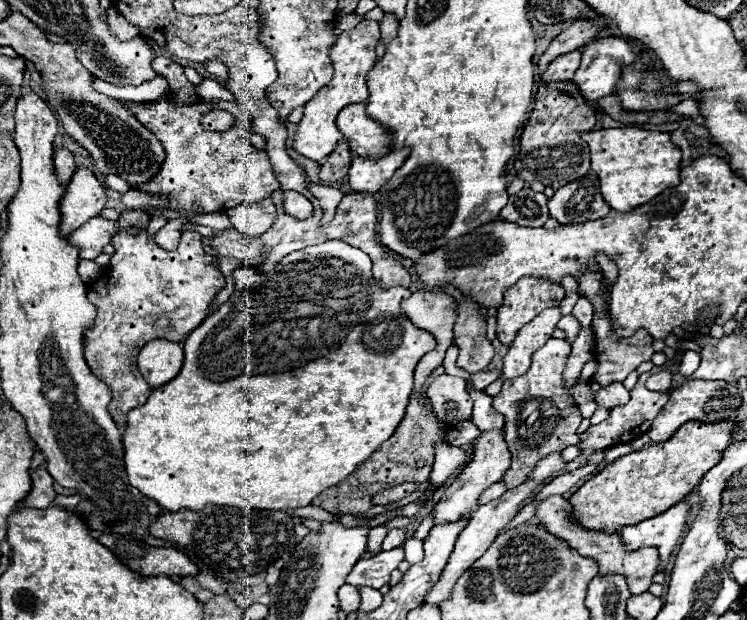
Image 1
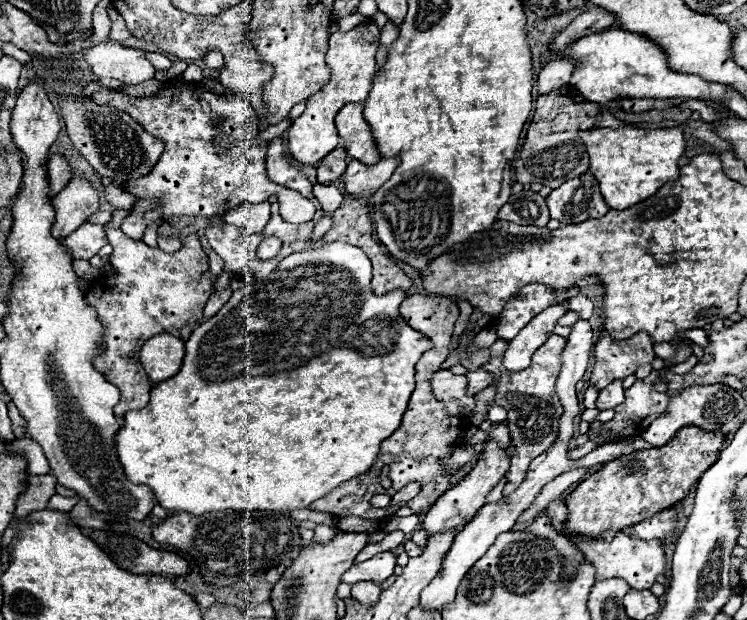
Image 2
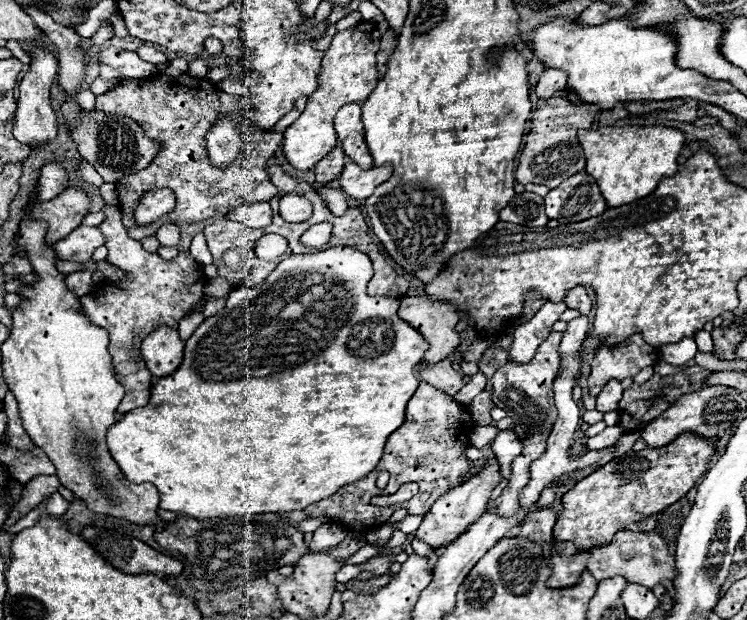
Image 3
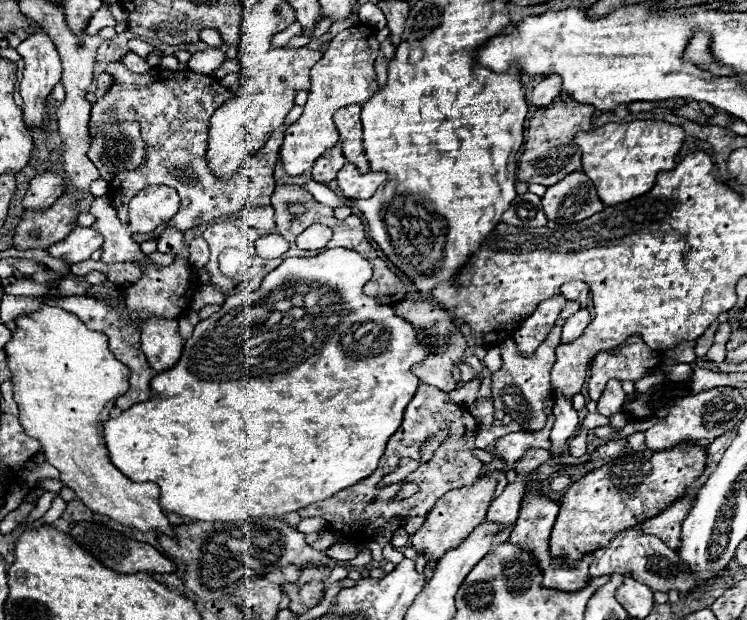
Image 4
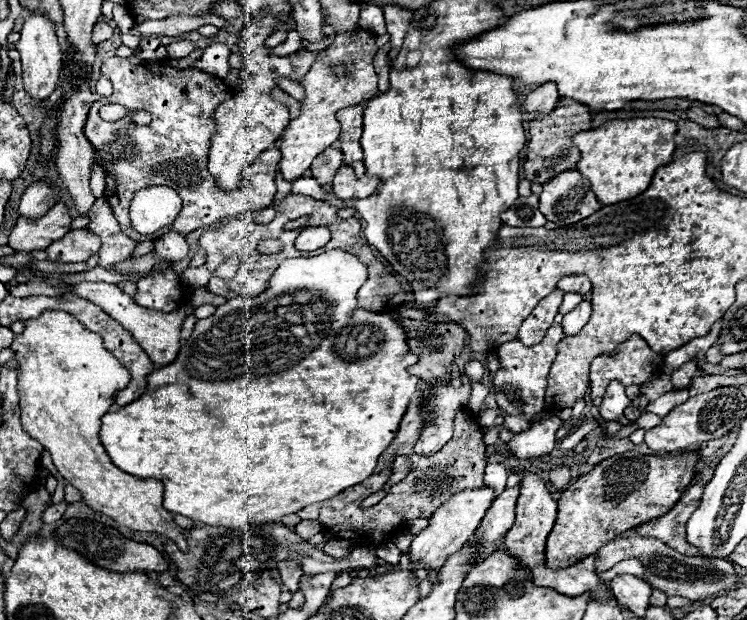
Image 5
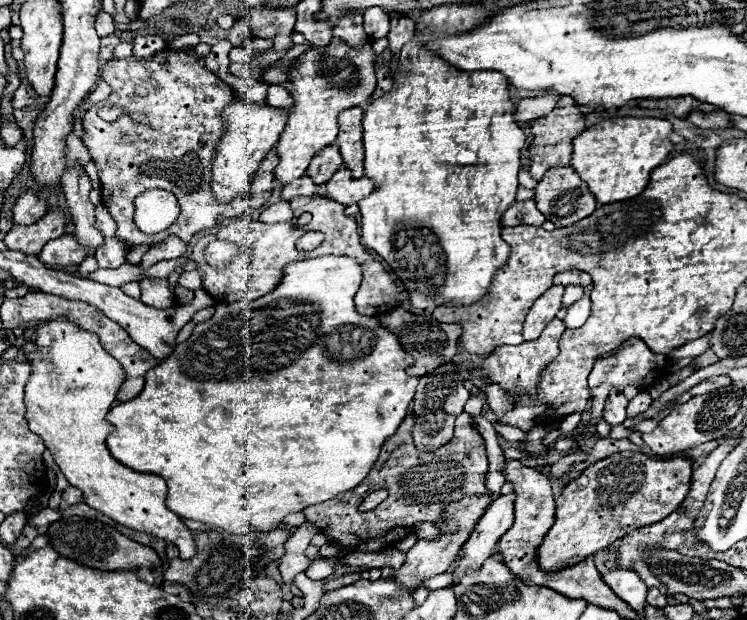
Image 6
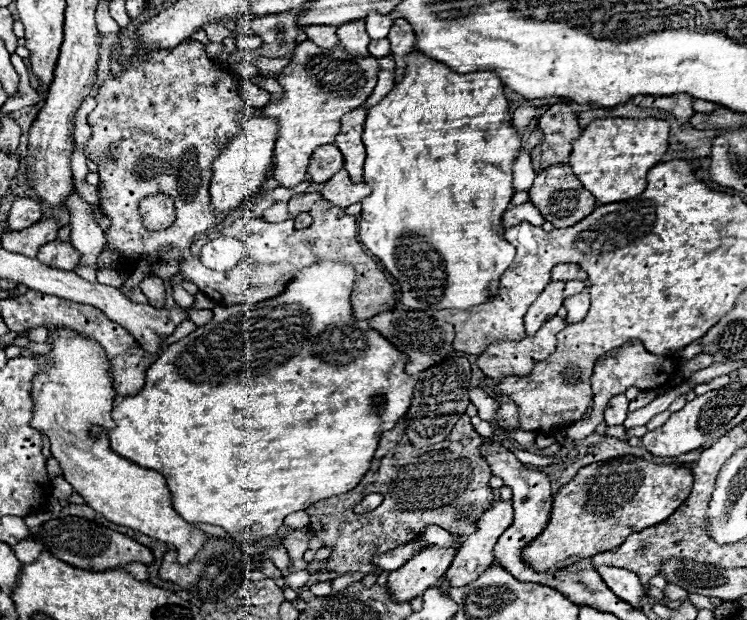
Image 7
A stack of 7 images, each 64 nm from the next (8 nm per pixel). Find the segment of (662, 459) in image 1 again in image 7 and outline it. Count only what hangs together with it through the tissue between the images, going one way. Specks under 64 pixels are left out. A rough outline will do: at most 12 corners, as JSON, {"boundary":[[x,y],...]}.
{"boundary":[[588,464],[522,550],[556,572],[616,550],[684,502],[686,466]]}

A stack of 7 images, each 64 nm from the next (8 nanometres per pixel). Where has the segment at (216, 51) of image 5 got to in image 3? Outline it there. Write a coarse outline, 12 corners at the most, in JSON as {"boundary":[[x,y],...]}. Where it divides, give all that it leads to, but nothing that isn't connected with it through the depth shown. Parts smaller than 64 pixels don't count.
{"boundary":[[198,56],[190,62],[188,74],[204,78],[212,58]]}

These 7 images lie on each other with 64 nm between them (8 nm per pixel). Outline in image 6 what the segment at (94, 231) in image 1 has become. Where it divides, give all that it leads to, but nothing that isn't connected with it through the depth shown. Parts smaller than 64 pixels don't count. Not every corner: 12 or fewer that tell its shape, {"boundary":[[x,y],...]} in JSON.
{"boundary":[[72,234],[48,242],[38,254],[44,264],[80,264],[86,250]]}

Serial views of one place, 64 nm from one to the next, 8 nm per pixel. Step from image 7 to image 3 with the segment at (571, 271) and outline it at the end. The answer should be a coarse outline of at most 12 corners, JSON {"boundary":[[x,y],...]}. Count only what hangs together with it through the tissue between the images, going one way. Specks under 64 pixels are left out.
{"boundary":[[580,284],[566,292],[568,308],[578,308],[588,316],[592,308],[586,290]]}

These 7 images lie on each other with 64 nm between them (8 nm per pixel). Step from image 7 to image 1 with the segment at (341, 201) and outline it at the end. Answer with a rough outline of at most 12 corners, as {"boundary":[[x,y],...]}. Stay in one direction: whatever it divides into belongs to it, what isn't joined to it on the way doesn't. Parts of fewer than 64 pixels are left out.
{"boundary":[[406,150],[352,158],[352,192],[378,192],[404,164]]}

